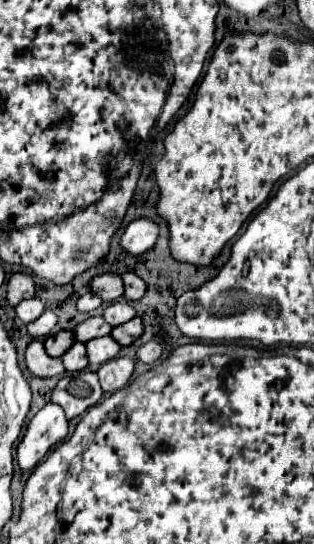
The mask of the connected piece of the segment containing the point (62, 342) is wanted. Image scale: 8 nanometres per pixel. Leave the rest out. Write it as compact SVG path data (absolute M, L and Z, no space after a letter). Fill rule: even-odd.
M58 331L56 335L50 335L44 339L46 353L52 357L62 357L72 345L74 345L74 333L72 331Z

